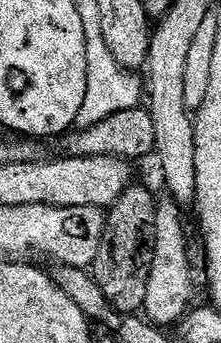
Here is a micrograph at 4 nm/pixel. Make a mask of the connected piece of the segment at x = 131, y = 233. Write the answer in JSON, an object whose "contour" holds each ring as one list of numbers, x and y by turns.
{"contour":[[140,183,130,185,129,190,108,210,101,246,91,266,95,283,99,283,99,291,107,295,107,303,126,315,140,314,145,308,147,279,151,279,151,263,155,259,158,204,158,198,153,198,151,190,144,189]]}

